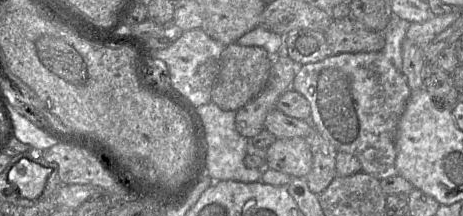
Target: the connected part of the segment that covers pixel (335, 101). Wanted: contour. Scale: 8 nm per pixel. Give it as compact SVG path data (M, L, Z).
M381 51L332 54L320 62L299 66L292 88L309 102L310 123L337 152L354 155L361 164L362 172L378 180L398 175L395 135L412 90L405 75Z

